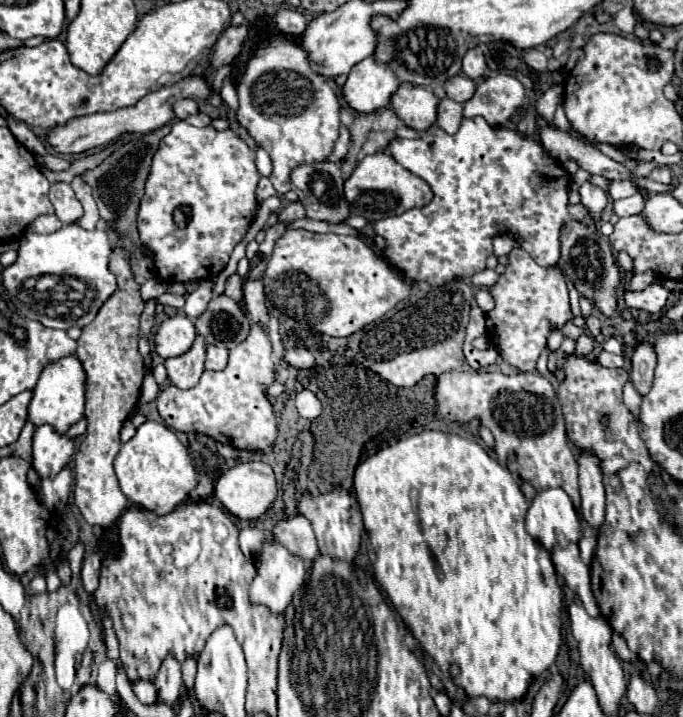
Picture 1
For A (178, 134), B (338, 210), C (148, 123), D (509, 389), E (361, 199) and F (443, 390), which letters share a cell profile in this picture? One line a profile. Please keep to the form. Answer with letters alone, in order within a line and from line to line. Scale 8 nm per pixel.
A
B
C
D F
E

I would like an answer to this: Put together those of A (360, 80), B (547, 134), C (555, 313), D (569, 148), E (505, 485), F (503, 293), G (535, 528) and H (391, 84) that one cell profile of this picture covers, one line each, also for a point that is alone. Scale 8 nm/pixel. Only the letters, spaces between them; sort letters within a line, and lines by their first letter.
A H
B D
C F
E
G

